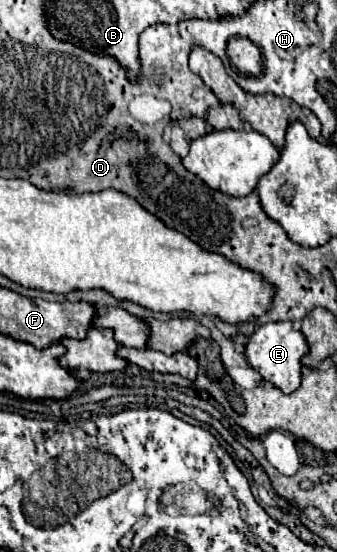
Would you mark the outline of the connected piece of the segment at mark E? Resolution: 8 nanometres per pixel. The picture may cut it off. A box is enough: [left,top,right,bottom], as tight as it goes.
[246,320,308,394]

